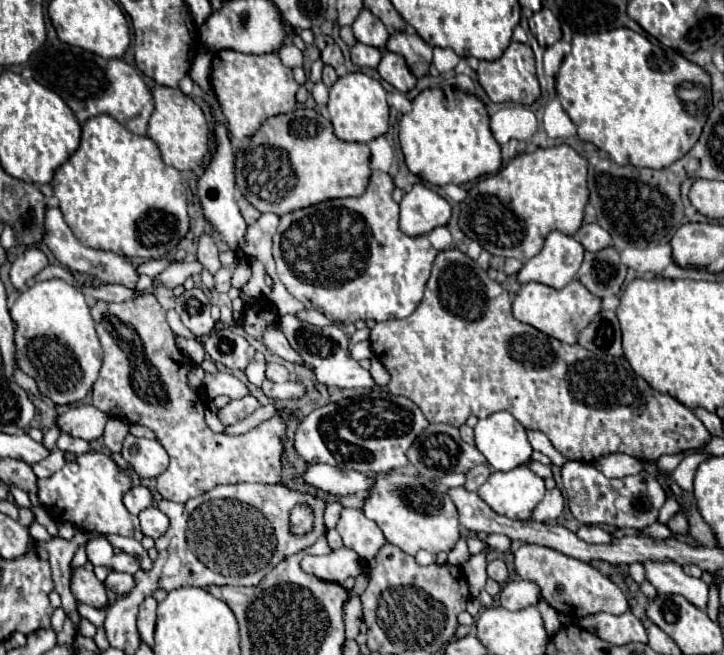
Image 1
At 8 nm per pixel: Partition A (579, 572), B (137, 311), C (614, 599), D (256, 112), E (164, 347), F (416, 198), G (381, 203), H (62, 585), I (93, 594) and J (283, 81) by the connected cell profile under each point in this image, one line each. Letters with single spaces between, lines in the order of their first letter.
A C
B E
D J
F
G
H
I

